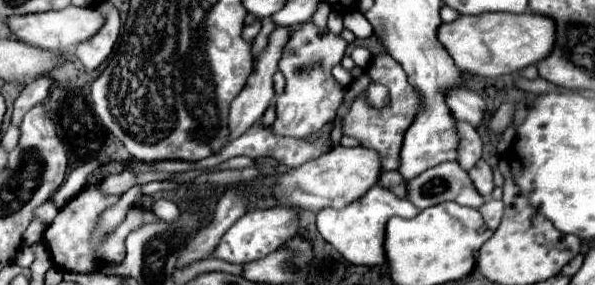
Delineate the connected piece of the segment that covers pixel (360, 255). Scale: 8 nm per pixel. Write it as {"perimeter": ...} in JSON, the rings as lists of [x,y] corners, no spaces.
{"perimeter":[[[374,185],[366,195],[358,201],[348,203],[344,209],[322,209],[316,215],[316,227],[320,235],[350,263],[354,265],[382,265],[384,263],[384,229],[390,217],[404,217],[412,219],[418,215],[418,209],[408,201],[400,199],[382,185]]]}

